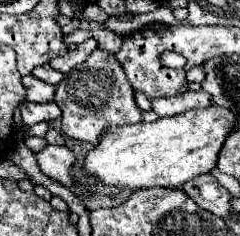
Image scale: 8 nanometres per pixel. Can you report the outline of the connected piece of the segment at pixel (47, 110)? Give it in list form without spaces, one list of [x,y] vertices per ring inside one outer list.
[[[26,101],[22,107],[22,119],[24,119],[24,125],[34,125],[34,123],[40,123],[40,121],[52,121],[56,117],[60,117],[60,107],[50,101],[50,103],[30,103]]]

